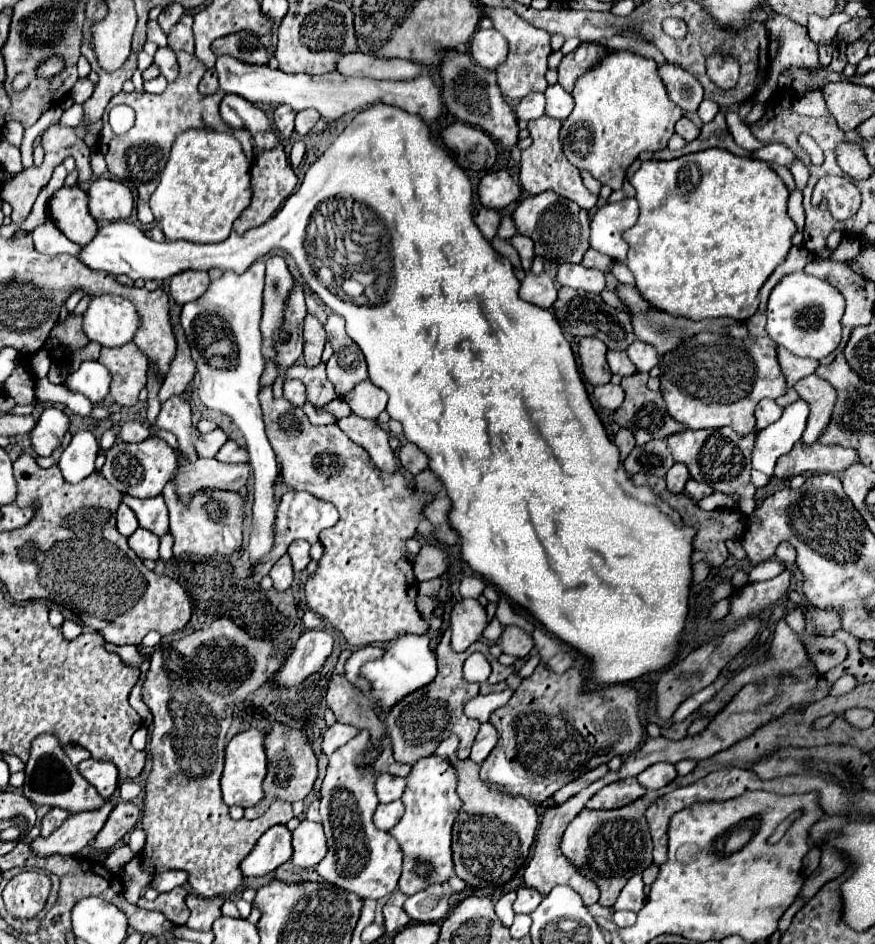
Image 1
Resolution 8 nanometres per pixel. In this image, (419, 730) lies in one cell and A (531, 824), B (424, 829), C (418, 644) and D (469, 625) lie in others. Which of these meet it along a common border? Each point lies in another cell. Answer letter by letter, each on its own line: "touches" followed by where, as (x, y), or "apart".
A: touches (457, 749)
B: touches (421, 757)
C: touches (419, 687)
D: touches (456, 650)

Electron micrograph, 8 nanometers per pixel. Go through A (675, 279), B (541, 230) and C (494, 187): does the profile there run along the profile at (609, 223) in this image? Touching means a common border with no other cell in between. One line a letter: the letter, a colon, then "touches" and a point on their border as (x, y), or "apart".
A: touches (630, 228)
B: touches (589, 232)
C: apart

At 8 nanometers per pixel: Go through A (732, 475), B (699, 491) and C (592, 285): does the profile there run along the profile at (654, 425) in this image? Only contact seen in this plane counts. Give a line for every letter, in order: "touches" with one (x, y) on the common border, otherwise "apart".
A: touches (675, 433)
B: apart
C: apart

